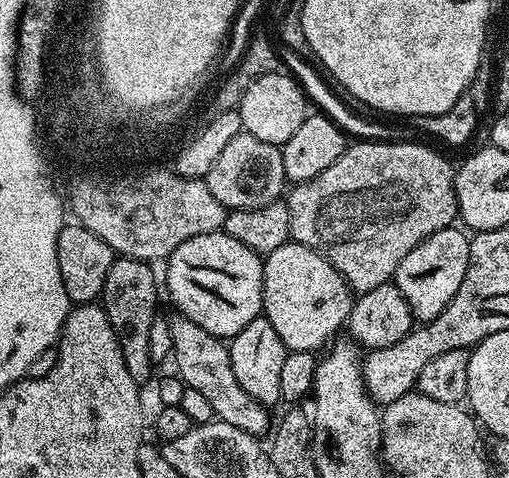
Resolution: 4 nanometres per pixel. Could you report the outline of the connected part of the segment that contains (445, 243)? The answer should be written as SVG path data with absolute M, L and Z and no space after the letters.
M449 225L441 232L433 232L433 236L421 240L421 244L417 244L417 248L413 248L413 252L409 252L409 256L405 256L397 268L393 279L395 287L405 296L416 323L432 322L441 316L445 304L457 296L461 280L465 280L465 272L469 268L471 238L462 229L455 229L454 225Z

